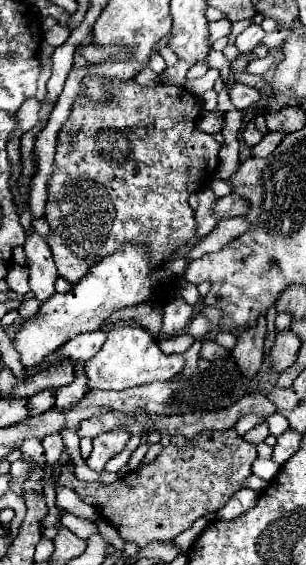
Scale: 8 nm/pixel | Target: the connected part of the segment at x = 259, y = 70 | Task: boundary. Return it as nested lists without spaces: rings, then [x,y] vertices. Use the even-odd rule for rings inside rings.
[[[268,53],[268,55],[262,57],[262,59],[254,59],[254,61],[246,67],[246,71],[248,71],[248,73],[254,73],[254,75],[264,75],[264,73],[274,65],[274,61],[276,61],[276,57],[274,57],[272,53]]]

